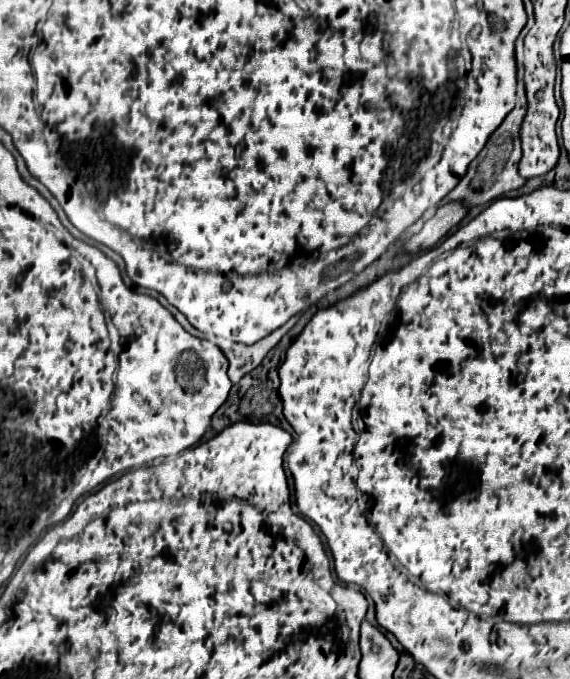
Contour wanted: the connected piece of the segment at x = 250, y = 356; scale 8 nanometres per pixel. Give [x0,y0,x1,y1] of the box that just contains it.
[223,318,297,384]

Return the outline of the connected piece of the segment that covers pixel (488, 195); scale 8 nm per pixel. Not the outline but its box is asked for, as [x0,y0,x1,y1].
[441,72,527,206]

